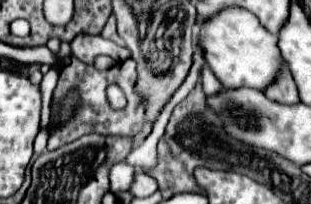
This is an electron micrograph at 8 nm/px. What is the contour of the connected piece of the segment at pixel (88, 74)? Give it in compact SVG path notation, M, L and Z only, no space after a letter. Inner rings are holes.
M73 56L71 64L67 64L59 70L59 82L53 92L53 102L57 102L57 98L65 98L65 94L69 94L69 90L77 90L77 96L81 98L81 110L77 110L77 114L73 114L73 118L69 118L69 122L65 122L65 126L61 126L61 130L53 130L53 134L49 134L47 150L57 150L59 146L69 144L89 132L103 134L103 136L135 138L143 130L143 124L145 124L145 102L141 102L141 94L137 94L135 84L137 84L137 66L135 66L133 58L119 62L109 70L99 72L95 66L85 64ZM111 82L115 82L123 88L123 92L127 96L127 112L115 112L105 102L105 86Z

